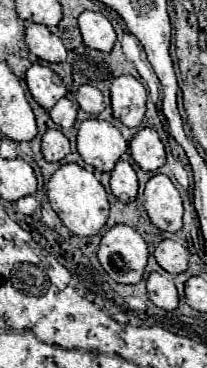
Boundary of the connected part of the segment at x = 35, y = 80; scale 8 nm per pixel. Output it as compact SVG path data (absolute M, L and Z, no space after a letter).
M45 64L29 66L25 80L27 80L27 88L31 96L45 110L51 110L59 102L59 98L67 94L67 88L61 82L61 78Z

